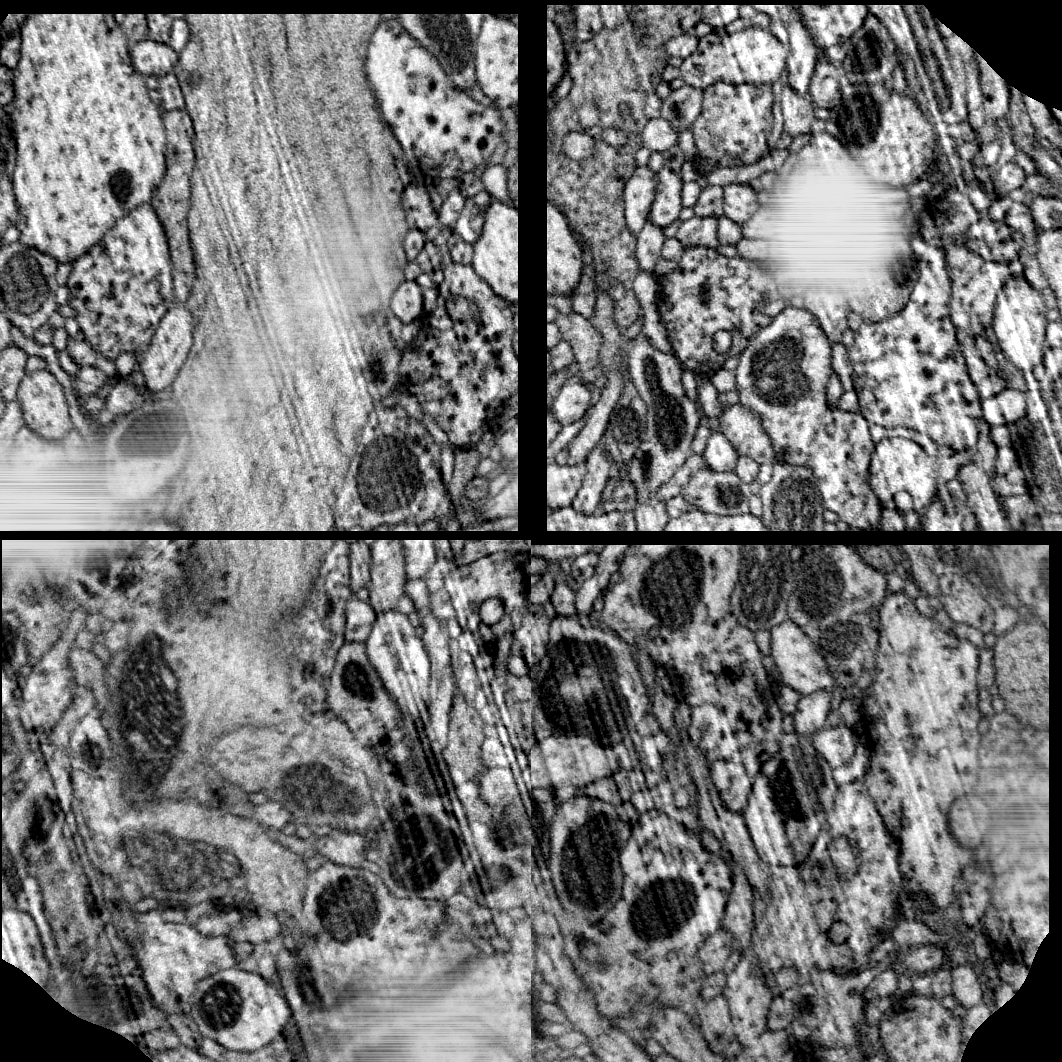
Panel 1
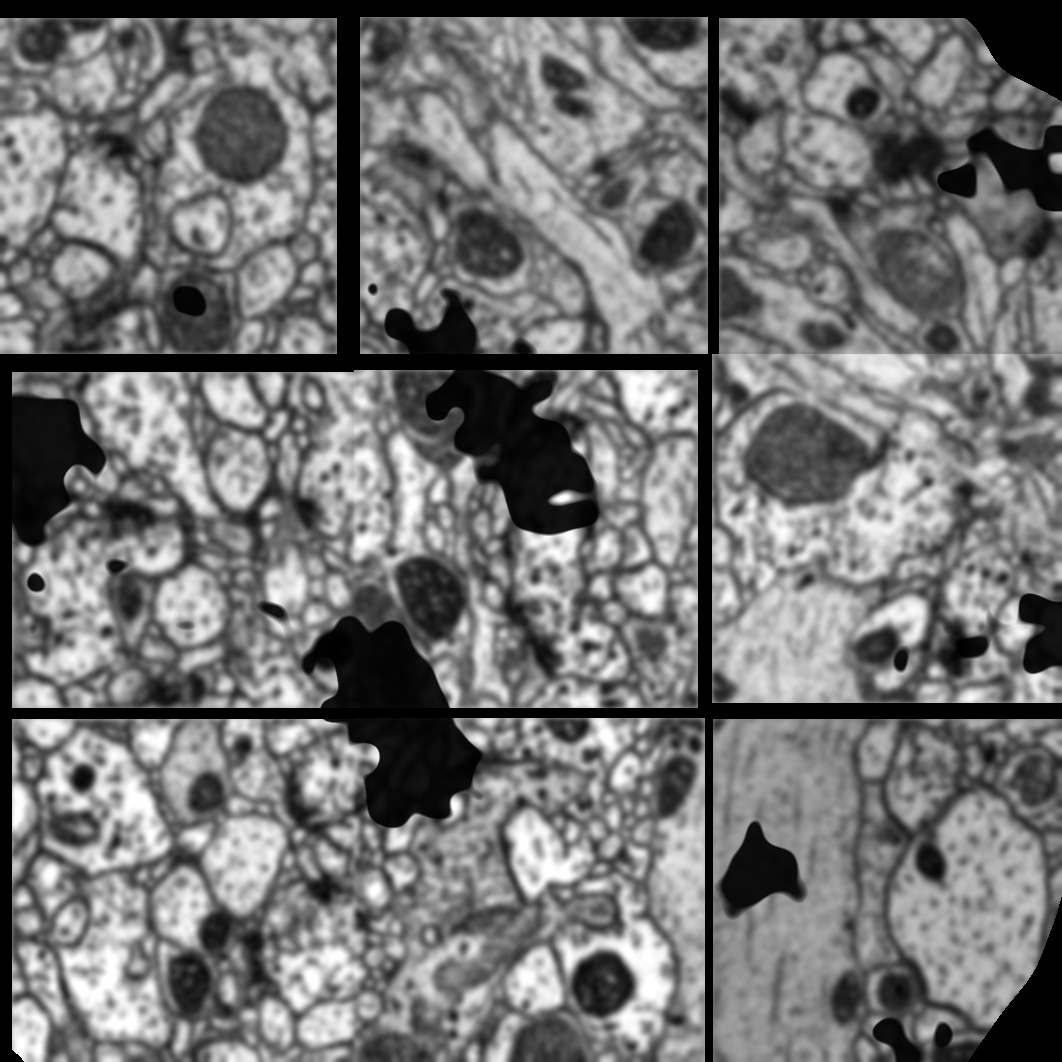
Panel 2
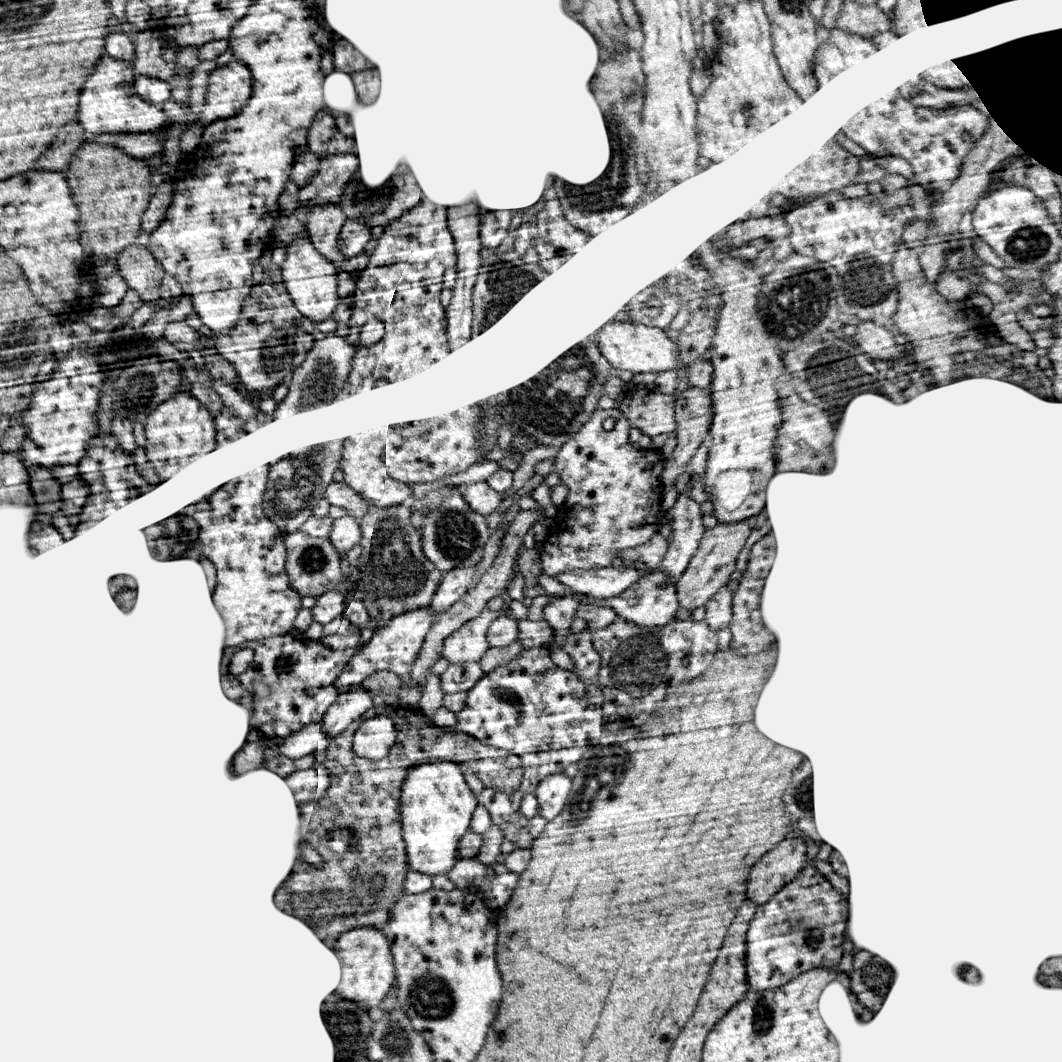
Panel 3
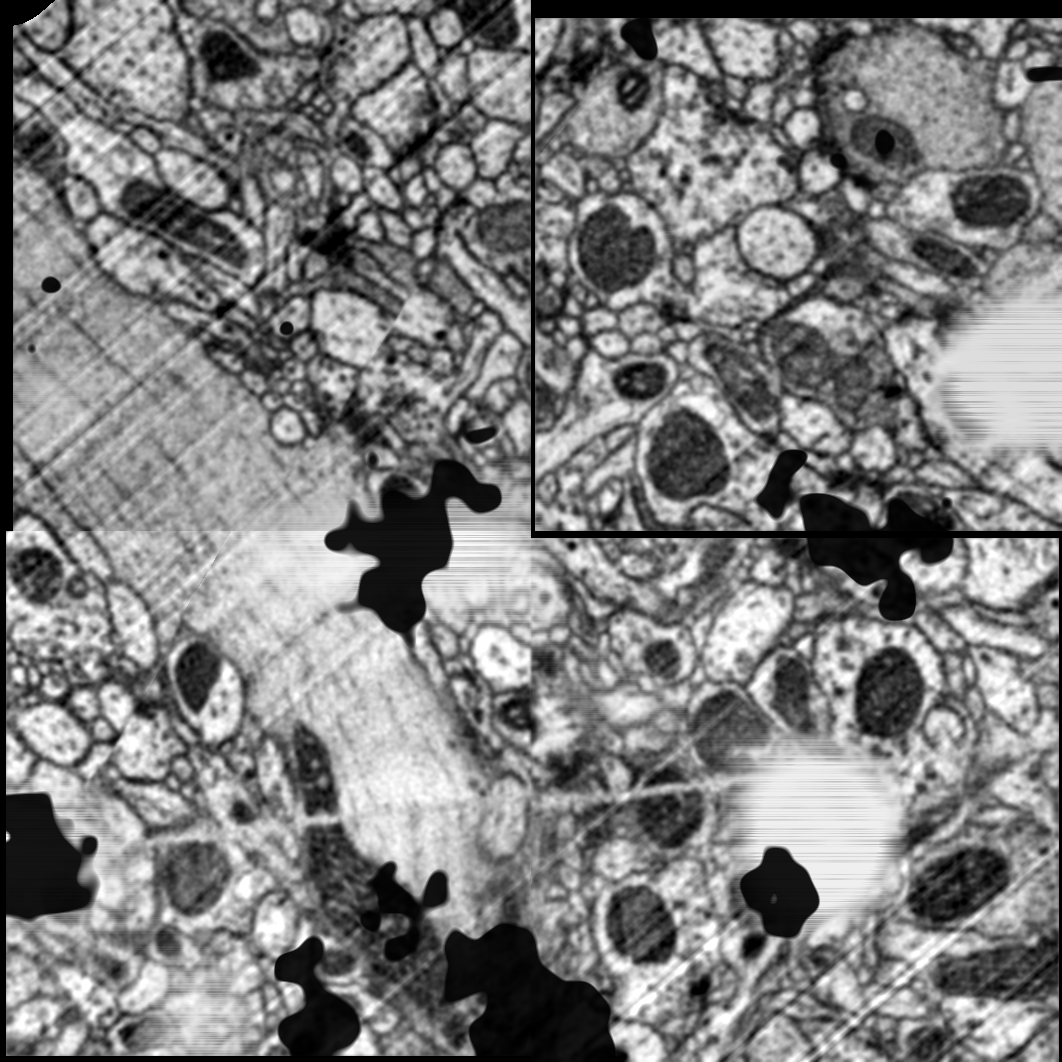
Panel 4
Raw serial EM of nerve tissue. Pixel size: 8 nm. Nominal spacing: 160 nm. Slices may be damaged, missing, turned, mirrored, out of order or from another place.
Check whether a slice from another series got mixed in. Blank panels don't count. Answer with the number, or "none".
none

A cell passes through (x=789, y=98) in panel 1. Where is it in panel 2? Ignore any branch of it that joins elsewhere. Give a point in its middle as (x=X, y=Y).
(x=276, y=1021)

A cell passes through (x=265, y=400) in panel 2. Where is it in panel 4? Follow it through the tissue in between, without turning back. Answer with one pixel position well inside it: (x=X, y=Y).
(x=944, y=472)

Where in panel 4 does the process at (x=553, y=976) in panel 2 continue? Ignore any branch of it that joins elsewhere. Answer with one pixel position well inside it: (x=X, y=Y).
(x=196, y=181)

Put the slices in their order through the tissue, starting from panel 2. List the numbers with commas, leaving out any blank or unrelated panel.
2, 3, 1, 4

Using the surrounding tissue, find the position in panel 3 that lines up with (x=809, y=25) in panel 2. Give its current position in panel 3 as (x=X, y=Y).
(x=1013, y=149)

